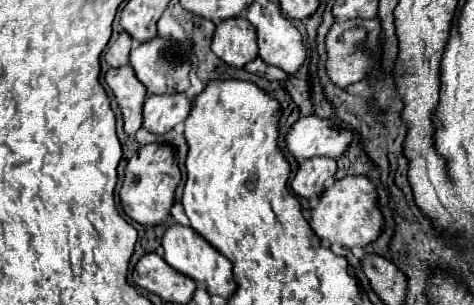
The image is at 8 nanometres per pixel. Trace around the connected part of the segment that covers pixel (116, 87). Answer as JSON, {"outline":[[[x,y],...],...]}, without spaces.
{"outline":[[[129,65],[125,67],[117,67],[117,69],[109,69],[105,75],[107,85],[111,87],[117,105],[123,113],[123,121],[125,121],[125,133],[131,137],[137,133],[137,129],[141,127],[143,121],[143,99],[147,95],[145,87],[137,81],[133,69]]]}

